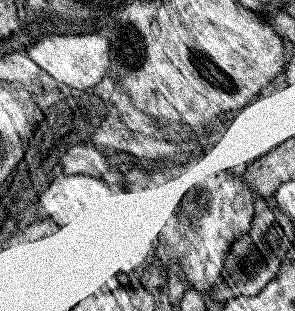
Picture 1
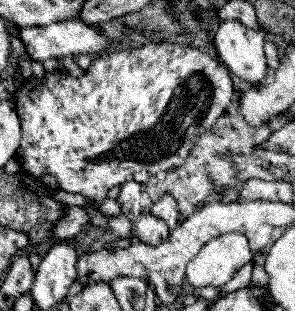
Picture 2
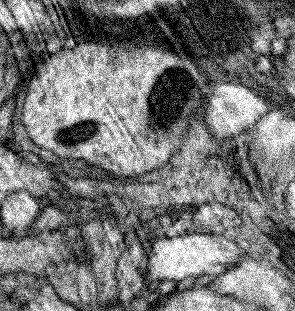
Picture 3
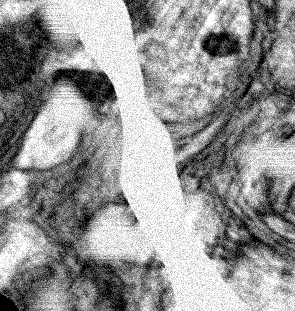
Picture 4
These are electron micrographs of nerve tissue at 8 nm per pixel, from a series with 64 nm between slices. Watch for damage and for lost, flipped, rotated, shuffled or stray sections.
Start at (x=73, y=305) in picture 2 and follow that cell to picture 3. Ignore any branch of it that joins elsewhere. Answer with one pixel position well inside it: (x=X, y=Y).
(x=22, y=296)

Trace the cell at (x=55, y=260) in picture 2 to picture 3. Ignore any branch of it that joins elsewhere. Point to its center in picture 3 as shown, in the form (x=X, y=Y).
(x=19, y=209)

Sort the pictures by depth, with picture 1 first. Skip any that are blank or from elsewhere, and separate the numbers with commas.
1, 4, 3, 2

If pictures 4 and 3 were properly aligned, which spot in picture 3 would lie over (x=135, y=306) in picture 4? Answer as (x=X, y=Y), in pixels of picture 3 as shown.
(x=280, y=285)

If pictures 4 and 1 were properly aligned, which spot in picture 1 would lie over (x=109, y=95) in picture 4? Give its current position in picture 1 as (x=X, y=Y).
(x=135, y=71)

